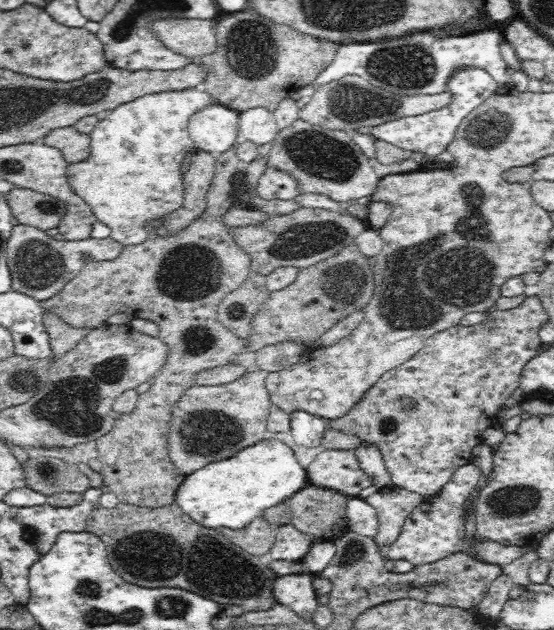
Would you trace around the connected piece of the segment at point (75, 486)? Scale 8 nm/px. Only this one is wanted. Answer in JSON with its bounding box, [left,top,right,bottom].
[24,456,89,496]

